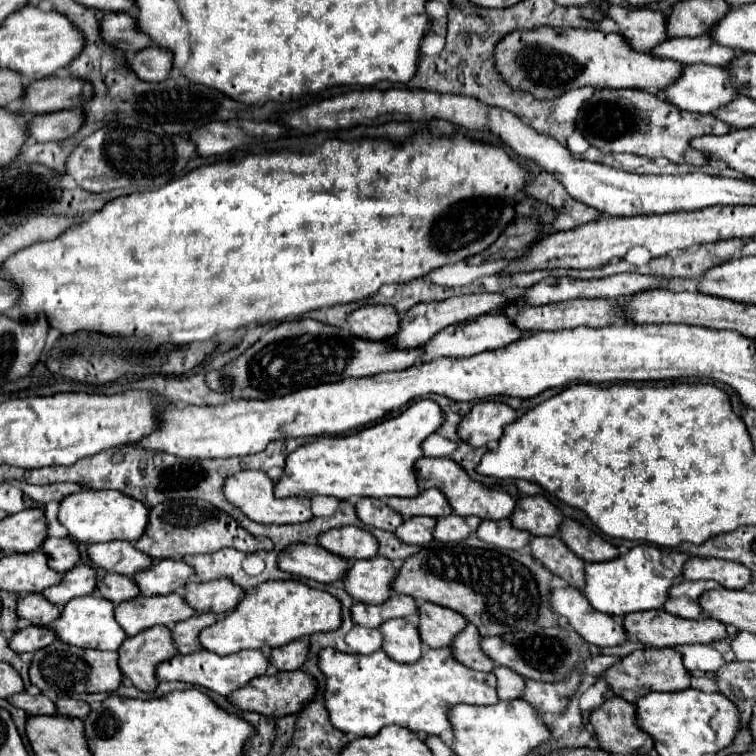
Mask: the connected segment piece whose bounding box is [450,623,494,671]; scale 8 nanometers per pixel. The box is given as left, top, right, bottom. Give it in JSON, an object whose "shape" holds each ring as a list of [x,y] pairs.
{"shape":[[[470,623],[464,627],[462,633],[454,637],[450,649],[458,663],[464,663],[466,667],[474,671],[492,671],[494,669],[492,659],[488,659],[480,649],[480,633]]]}

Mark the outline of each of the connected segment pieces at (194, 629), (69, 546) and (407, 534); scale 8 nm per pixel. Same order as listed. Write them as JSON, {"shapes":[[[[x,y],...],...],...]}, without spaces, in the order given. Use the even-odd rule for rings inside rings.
{"shapes":[[[[196,613],[190,619],[176,623],[174,629],[172,629],[172,639],[174,639],[174,647],[178,649],[178,653],[186,655],[186,653],[192,653],[192,651],[200,649],[198,633],[204,627],[216,623],[216,619],[218,617],[212,615],[212,613]]],[[[44,539],[42,551],[48,553],[48,567],[54,567],[54,571],[66,573],[80,561],[80,553],[72,539]]],[[[404,517],[404,523],[394,533],[408,545],[426,545],[432,541],[434,525],[436,519],[432,517]]]]}

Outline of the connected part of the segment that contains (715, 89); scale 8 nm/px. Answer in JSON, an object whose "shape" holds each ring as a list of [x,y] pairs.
{"shape":[[[696,63],[682,71],[678,81],[664,93],[670,103],[676,103],[676,107],[682,107],[684,111],[716,113],[718,107],[728,105],[740,95],[726,67]]]}

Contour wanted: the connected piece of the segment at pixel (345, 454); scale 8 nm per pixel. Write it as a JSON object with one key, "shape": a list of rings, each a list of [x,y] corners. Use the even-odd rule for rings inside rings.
{"shape":[[[422,399],[410,405],[406,411],[400,415],[380,421],[376,425],[370,425],[354,435],[348,437],[318,437],[312,443],[300,445],[296,451],[292,451],[286,457],[284,473],[274,485],[274,495],[276,497],[314,497],[314,495],[326,495],[326,497],[336,497],[340,501],[346,501],[348,497],[403,497],[412,498],[418,491],[416,483],[416,473],[414,473],[414,463],[416,459],[422,457],[422,441],[432,435],[438,427],[442,425],[442,411],[440,407],[430,401]]]}

